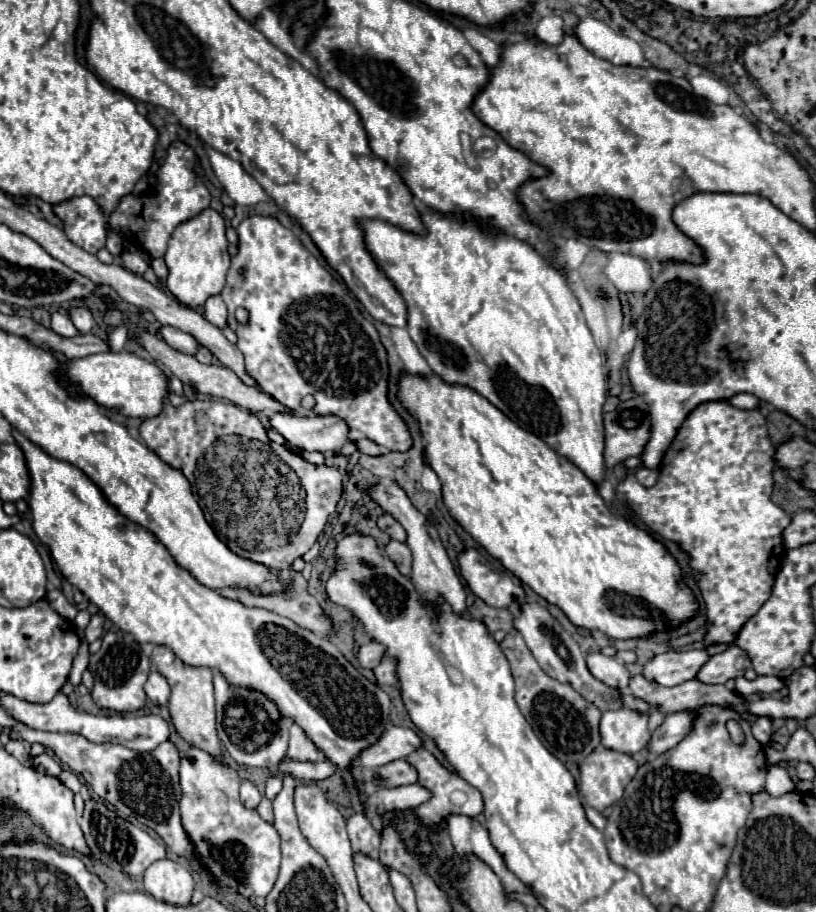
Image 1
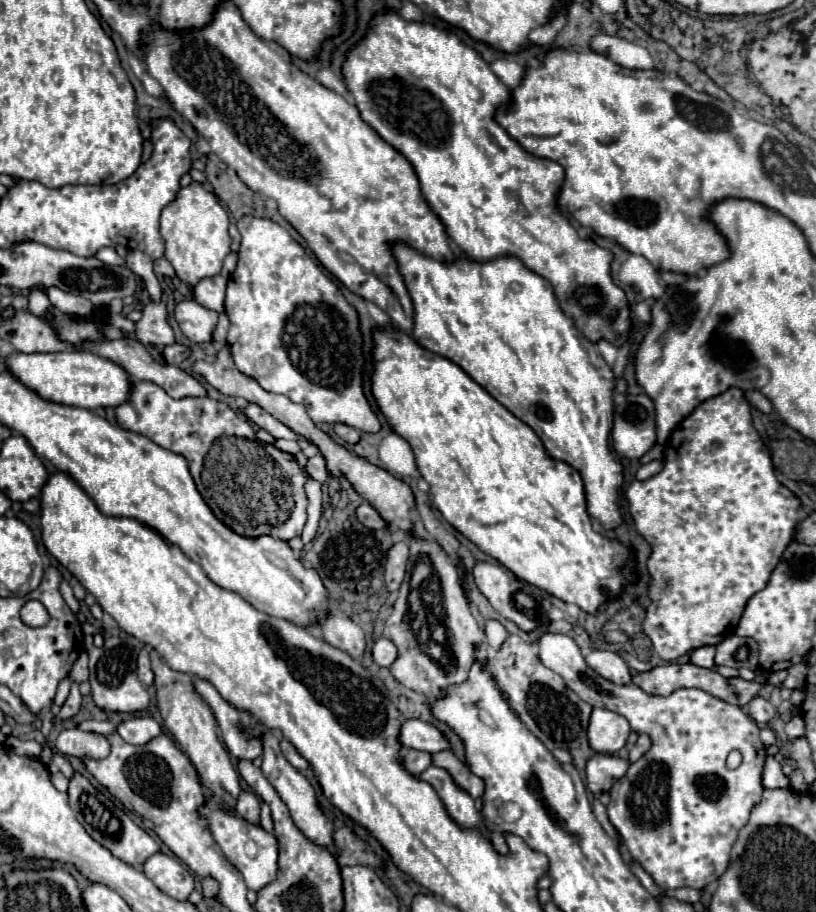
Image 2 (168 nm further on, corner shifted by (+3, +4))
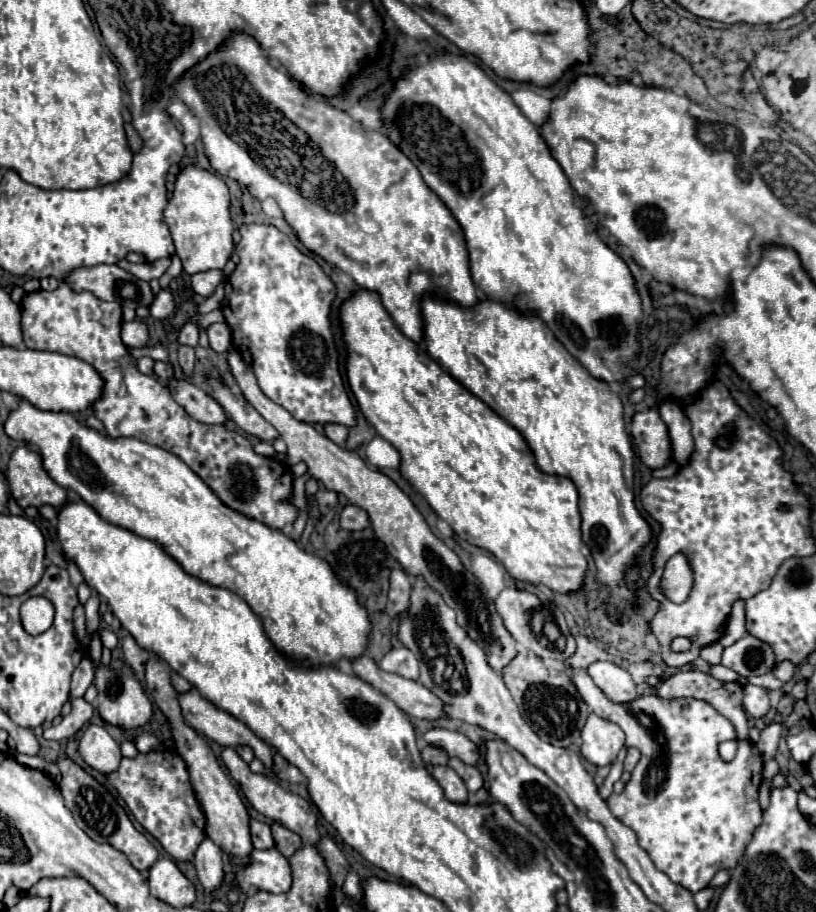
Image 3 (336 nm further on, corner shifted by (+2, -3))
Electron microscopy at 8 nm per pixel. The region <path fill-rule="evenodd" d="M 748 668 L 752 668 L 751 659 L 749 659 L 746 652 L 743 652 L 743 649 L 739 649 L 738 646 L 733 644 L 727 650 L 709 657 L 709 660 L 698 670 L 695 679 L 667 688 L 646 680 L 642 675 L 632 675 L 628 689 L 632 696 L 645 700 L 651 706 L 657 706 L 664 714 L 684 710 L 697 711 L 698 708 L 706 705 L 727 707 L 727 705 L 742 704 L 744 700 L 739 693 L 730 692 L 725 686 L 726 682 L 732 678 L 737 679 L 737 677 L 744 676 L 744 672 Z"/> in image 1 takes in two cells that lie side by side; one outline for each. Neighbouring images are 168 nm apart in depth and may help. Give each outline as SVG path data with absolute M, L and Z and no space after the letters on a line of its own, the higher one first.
M733 644L727 650L709 657L698 670L695 679L703 684L725 685L732 678L744 676L748 668L752 668L751 659L743 649Z
M632 675L628 689L632 696L657 706L664 714L697 711L706 705L727 707L744 702L742 695L730 692L725 685L703 684L697 679L667 688L646 680L642 675Z

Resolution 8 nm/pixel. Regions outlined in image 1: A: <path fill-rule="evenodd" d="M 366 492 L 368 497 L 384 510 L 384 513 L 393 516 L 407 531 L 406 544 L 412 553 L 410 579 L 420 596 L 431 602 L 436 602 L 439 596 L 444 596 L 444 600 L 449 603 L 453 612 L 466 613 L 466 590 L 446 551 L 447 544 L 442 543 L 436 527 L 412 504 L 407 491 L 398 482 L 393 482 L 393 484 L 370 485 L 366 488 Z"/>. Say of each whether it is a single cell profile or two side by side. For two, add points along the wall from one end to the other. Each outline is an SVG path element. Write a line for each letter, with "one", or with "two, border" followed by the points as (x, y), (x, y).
A: one

